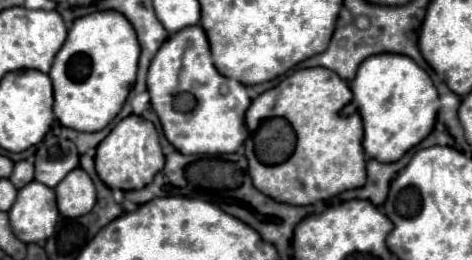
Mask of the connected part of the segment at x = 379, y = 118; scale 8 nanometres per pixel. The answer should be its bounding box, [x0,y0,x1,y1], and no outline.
[351,53,439,163]

